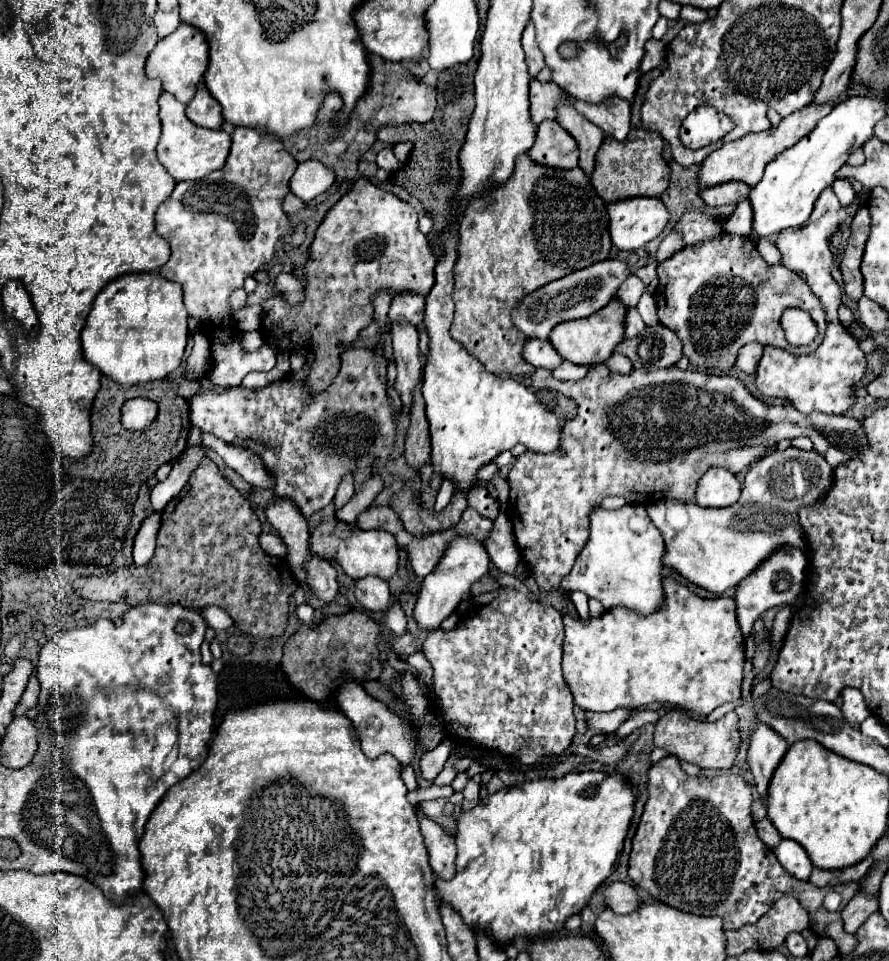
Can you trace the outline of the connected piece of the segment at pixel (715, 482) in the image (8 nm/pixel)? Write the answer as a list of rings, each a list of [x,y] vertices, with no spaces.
[[[709,468],[697,486],[697,504],[699,506],[731,506],[739,500],[739,482],[737,478],[723,468]]]

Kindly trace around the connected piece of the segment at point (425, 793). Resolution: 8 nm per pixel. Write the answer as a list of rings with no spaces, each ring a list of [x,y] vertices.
[[[431,786],[431,788],[417,788],[413,792],[407,792],[407,800],[411,804],[423,802],[423,800],[437,800],[437,798],[449,798],[453,794],[451,786]]]

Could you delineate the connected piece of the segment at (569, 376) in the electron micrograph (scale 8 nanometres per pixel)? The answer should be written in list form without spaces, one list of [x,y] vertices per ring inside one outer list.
[[[565,362],[565,364],[561,364],[559,368],[553,370],[553,376],[561,378],[561,380],[579,380],[585,374],[587,374],[585,366],[575,366],[575,364],[569,364],[569,362]]]

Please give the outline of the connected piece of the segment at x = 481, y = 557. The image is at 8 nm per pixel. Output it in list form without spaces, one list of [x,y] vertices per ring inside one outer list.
[[[455,538],[451,546],[447,548],[445,556],[439,560],[437,568],[423,580],[423,588],[419,592],[417,604],[413,608],[413,618],[415,624],[421,630],[435,630],[443,624],[445,618],[449,618],[455,608],[459,606],[461,598],[469,594],[473,582],[481,580],[483,576],[489,574],[489,554],[483,544],[471,540],[471,538]]]

